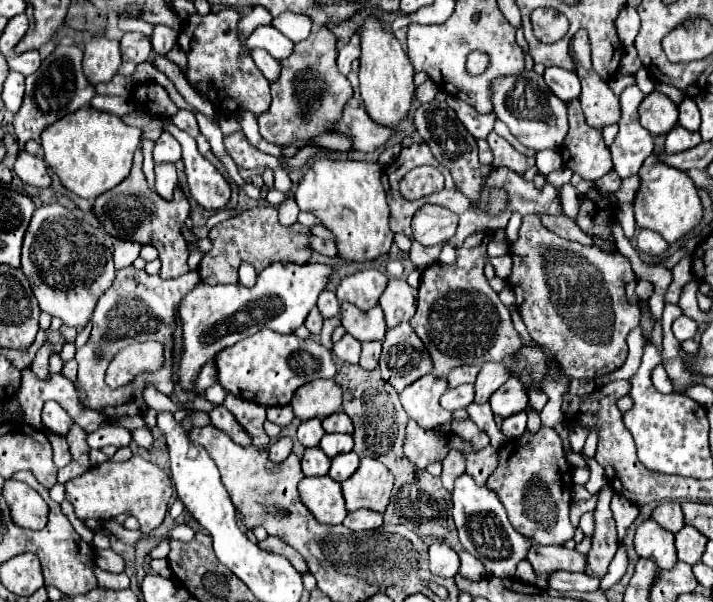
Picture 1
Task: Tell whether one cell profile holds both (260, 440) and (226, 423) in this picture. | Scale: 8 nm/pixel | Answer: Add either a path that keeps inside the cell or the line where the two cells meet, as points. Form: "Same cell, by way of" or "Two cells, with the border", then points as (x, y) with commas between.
Two cells, with the border (223, 404), (232, 413), (232, 416), (235, 416), (240, 428), (243, 428), (244, 432), (247, 432), (248, 436), (251, 437), (251, 445)

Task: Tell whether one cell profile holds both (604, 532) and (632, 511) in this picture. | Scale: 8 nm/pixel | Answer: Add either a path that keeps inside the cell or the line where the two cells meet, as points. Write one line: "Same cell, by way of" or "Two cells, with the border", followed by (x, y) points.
Two cells, with the border (615, 494), (612, 498), (610, 506), (613, 513), (613, 517), (616, 522), (616, 532), (618, 534), (619, 543)

